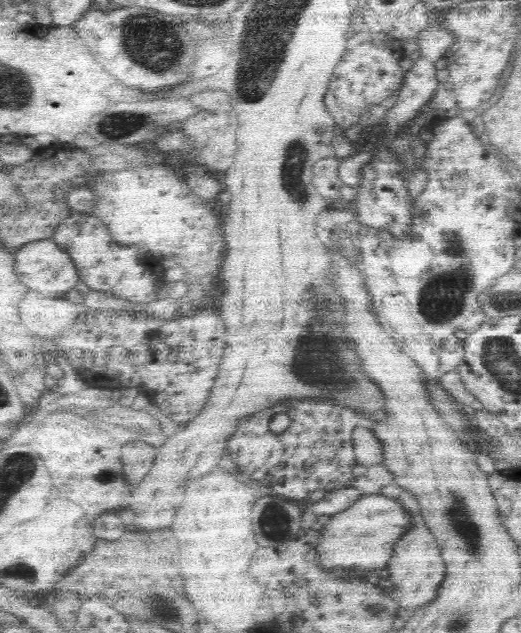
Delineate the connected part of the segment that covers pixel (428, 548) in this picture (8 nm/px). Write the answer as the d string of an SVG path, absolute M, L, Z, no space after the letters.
M398 487L388 491L390 495L383 495L394 499L396 504L400 504L408 515L412 517L409 525L411 525L396 541L393 554L390 560L391 585L398 585L398 593L393 591L395 597L398 597L398 607L403 615L408 614L415 607L420 607L429 602L434 596L445 576L445 563L441 558L439 544L435 540L432 532L425 526L421 517L420 507L414 495L410 495L409 491Z

